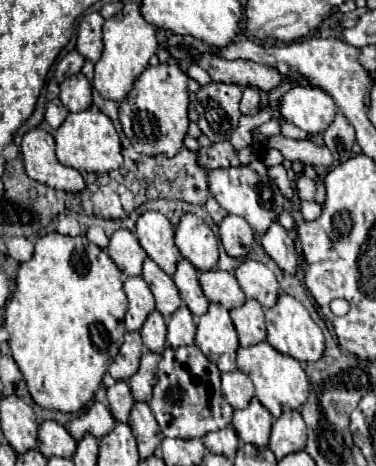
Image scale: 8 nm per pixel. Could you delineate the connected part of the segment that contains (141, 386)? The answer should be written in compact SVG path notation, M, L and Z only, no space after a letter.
M145 349L141 355L141 365L139 365L137 373L127 379L127 383L131 385L131 393L135 395L137 401L151 399L151 389L155 385L155 371L157 371L159 359L161 359L161 353L153 353L153 351Z

